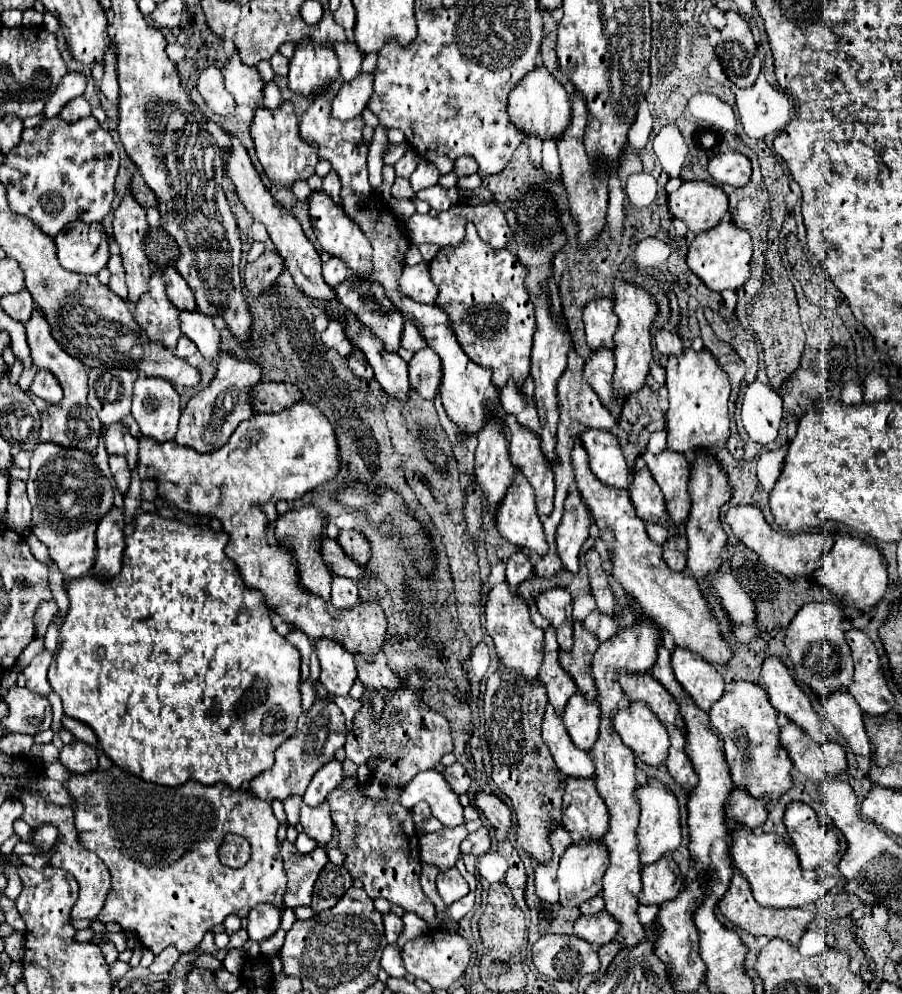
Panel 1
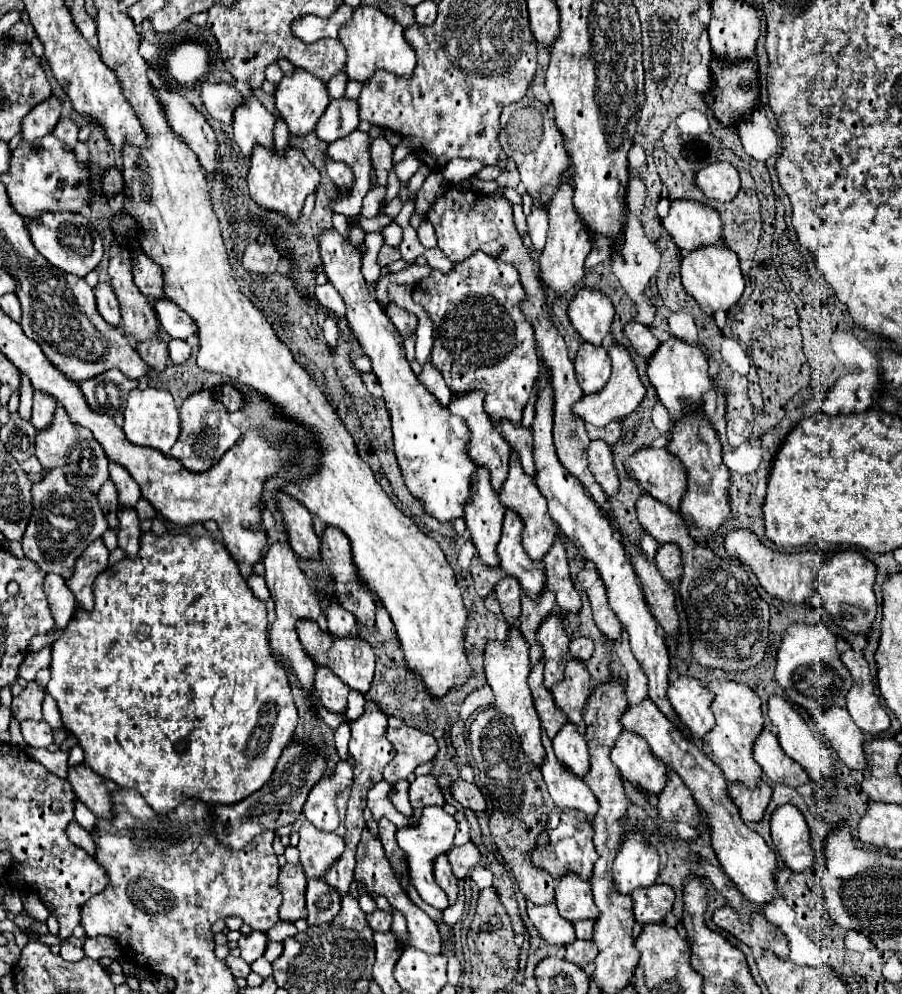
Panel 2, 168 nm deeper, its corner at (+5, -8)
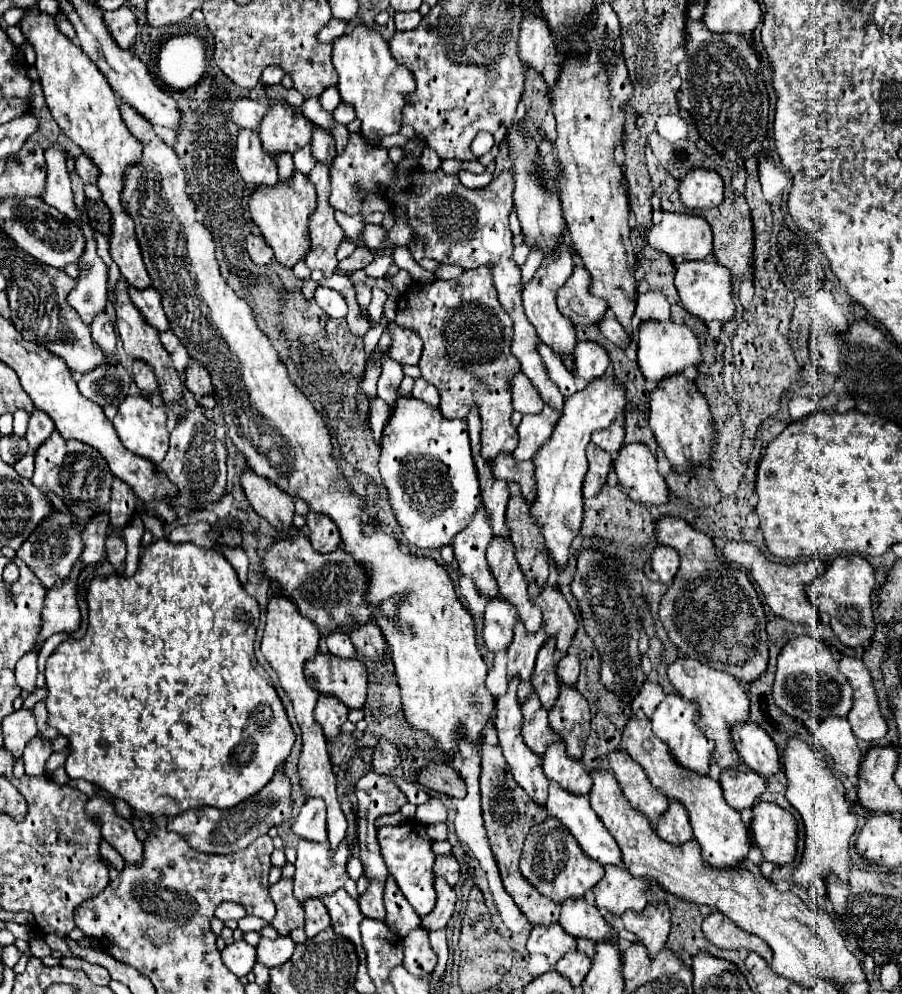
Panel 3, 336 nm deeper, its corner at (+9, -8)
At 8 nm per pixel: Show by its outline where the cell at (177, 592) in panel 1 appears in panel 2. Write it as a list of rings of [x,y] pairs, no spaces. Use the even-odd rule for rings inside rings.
[[[152,531],[144,533],[140,539],[138,555],[134,559],[122,559],[118,561],[118,565],[112,565],[104,573],[100,573],[94,581],[92,591],[92,613],[76,611],[74,621],[70,621],[62,637],[52,645],[52,679],[46,687],[58,703],[62,725],[78,739],[84,749],[84,765],[88,765],[104,779],[114,781],[122,789],[136,789],[146,799],[146,803],[160,815],[176,809],[186,799],[200,799],[210,805],[232,805],[262,789],[268,783],[282,749],[294,737],[298,713],[290,693],[286,671],[282,669],[280,661],[272,657],[272,651],[268,647],[266,605],[254,597],[224,543],[208,535],[190,539],[188,535],[166,533],[162,537],[156,537]]]

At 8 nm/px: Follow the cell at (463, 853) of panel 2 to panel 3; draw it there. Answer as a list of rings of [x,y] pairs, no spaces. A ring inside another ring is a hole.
[[[452,853],[450,855],[438,855],[436,865],[434,865],[434,873],[442,875],[454,887],[458,877],[460,877],[460,861]]]

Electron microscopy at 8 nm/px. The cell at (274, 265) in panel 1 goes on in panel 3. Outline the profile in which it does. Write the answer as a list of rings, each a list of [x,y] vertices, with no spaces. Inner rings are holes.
[[[250,235],[246,239],[246,251],[256,265],[268,265],[270,259],[274,257],[274,253],[270,251],[270,245],[258,235]]]

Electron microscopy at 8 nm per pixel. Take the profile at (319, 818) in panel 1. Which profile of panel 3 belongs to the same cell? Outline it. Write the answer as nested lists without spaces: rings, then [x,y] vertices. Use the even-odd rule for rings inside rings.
[[[298,839],[296,845],[298,859],[296,859],[296,873],[294,873],[294,895],[298,901],[304,901],[308,897],[322,897],[326,893],[334,893],[338,887],[344,887],[352,899],[358,899],[360,893],[356,891],[356,883],[346,873],[346,861],[350,857],[348,841],[344,839],[336,853],[330,851],[330,845],[326,841],[322,843],[310,843],[310,839]]]

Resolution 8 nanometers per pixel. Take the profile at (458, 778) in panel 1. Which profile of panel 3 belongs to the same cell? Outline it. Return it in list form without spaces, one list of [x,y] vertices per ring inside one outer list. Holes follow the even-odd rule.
[[[394,777],[394,781],[396,781],[396,785],[402,789],[402,793],[406,795],[408,803],[412,803],[412,805],[422,805],[422,803],[426,803],[426,801],[430,799],[430,795],[428,795],[422,787],[414,785],[412,781],[406,781],[406,779],[402,779],[402,777]]]

